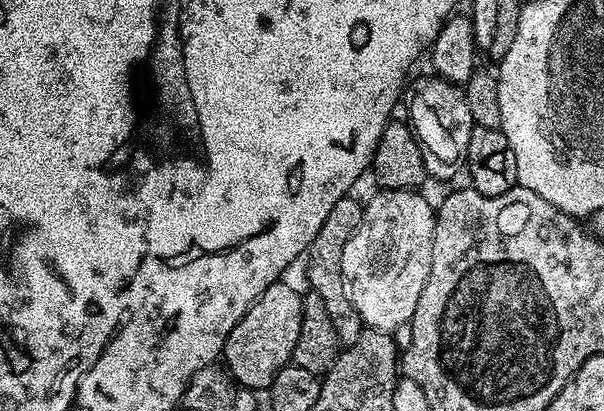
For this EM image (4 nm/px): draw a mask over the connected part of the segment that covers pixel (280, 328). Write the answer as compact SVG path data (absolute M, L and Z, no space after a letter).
M285 282L270 285L257 298L254 306L246 310L246 314L230 330L224 343L223 363L235 383L244 390L271 389L276 371L292 360L294 346L298 346L298 334L302 330L302 314L304 313L304 297L295 292Z

